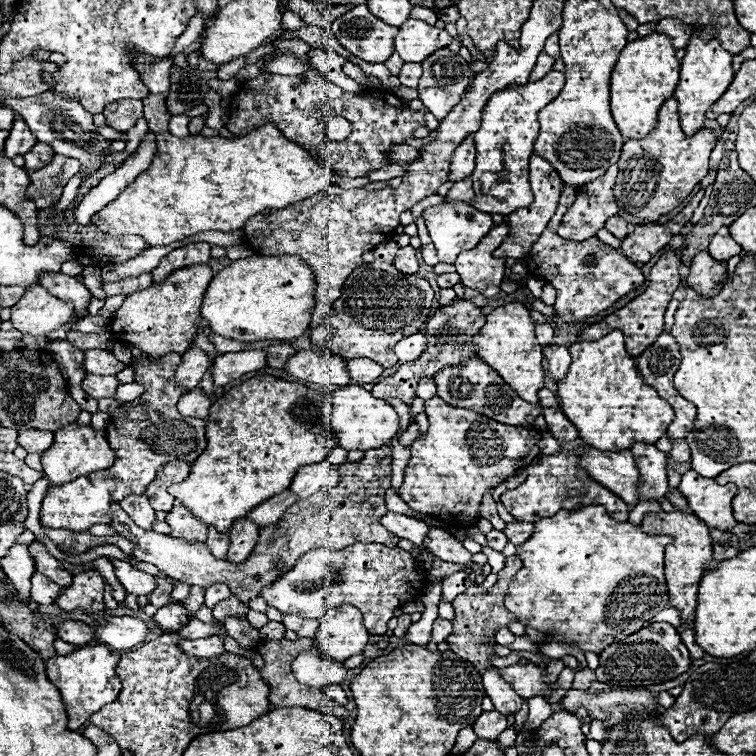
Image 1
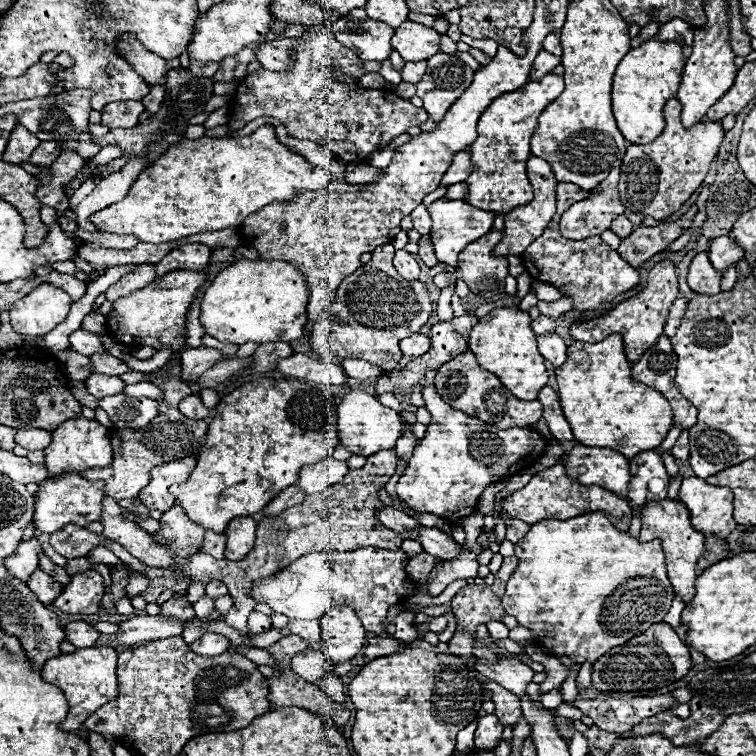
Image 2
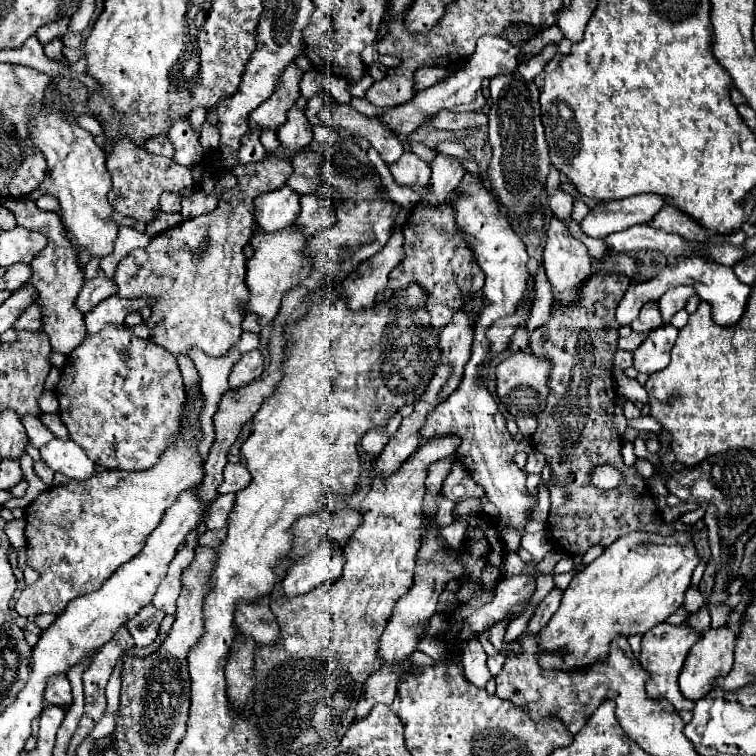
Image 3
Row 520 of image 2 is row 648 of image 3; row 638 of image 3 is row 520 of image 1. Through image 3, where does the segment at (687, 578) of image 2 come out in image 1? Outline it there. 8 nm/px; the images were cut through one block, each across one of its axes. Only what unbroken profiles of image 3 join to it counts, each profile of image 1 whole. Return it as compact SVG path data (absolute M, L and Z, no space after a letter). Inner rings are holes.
M664 508L656 512L648 512L642 518L642 530L646 534L666 534L672 536L674 542L666 546L666 584L670 592L670 606L676 606L680 610L680 618L686 622L694 620L694 610L696 610L696 590L700 578L706 574L706 564L710 562L712 546L710 546L710 530L706 524L698 522L698 518L686 510L674 508L672 512L666 512Z

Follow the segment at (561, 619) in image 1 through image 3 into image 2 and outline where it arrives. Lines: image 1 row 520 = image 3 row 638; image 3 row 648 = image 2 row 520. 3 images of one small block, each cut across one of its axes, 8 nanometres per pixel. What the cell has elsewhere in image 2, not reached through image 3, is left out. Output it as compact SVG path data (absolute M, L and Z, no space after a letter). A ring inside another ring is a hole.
M602 512L574 516L564 522L550 518L534 522L528 534L516 544L516 558L518 568L510 576L502 596L504 612L514 616L518 626L528 628L546 648L546 654L556 658L568 656L574 664L596 662L614 646L622 646L630 638L646 632L652 624L662 622L676 598L666 576L660 540L642 544L628 532L616 530Z

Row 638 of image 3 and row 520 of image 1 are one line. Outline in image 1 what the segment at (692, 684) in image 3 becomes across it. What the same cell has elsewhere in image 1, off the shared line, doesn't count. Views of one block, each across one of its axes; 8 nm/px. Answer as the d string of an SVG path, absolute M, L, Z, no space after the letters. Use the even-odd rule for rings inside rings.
M688 470L682 474L678 490L688 500L690 512L708 528L732 530L736 526L732 516L732 498L736 494L734 484L720 486L712 478L702 478L694 470Z

